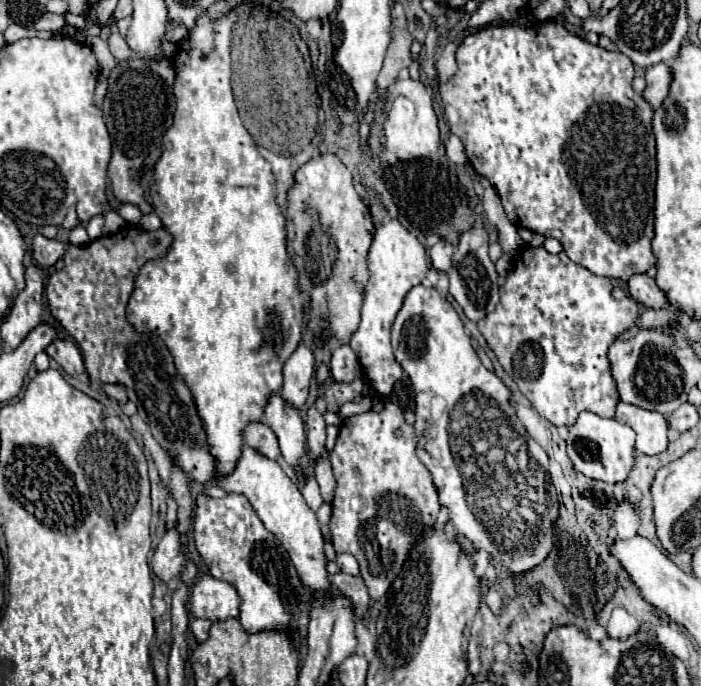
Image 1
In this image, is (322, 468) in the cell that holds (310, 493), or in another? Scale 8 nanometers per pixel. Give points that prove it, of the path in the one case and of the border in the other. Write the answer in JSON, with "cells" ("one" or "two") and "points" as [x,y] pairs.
{"cells":"two","points":[[314,476],[316,478],[316,481],[318,482],[320,493],[323,497],[324,502]]}

